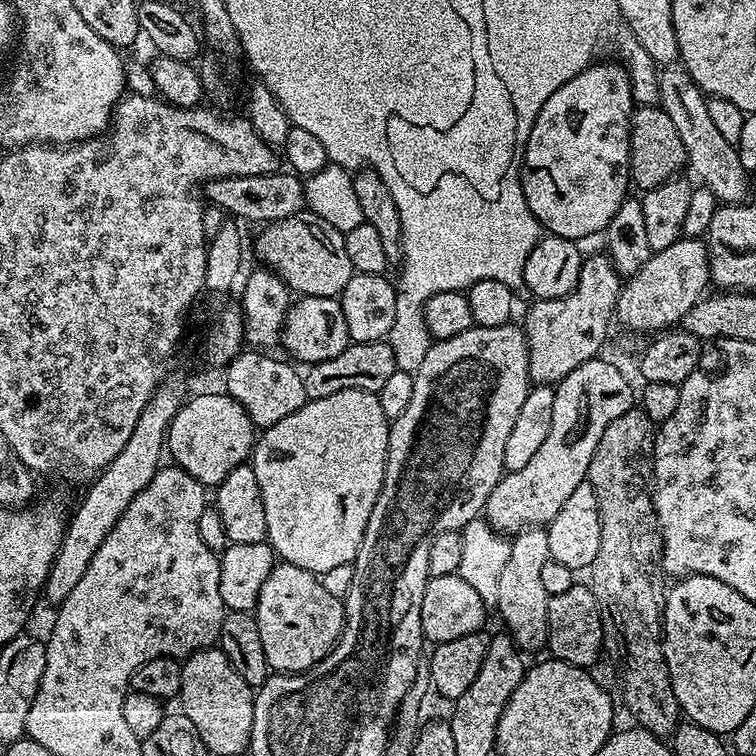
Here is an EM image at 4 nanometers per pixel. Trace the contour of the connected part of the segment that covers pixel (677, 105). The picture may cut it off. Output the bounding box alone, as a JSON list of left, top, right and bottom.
[659,63,750,206]

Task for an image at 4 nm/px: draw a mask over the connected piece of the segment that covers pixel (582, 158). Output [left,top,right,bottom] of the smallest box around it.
[520,62,634,242]

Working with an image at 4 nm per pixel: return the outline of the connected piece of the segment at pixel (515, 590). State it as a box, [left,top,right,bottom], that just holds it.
[495,527,551,651]

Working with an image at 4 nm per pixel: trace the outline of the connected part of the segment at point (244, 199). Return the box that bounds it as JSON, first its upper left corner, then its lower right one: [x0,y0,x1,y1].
[202,170,306,224]

